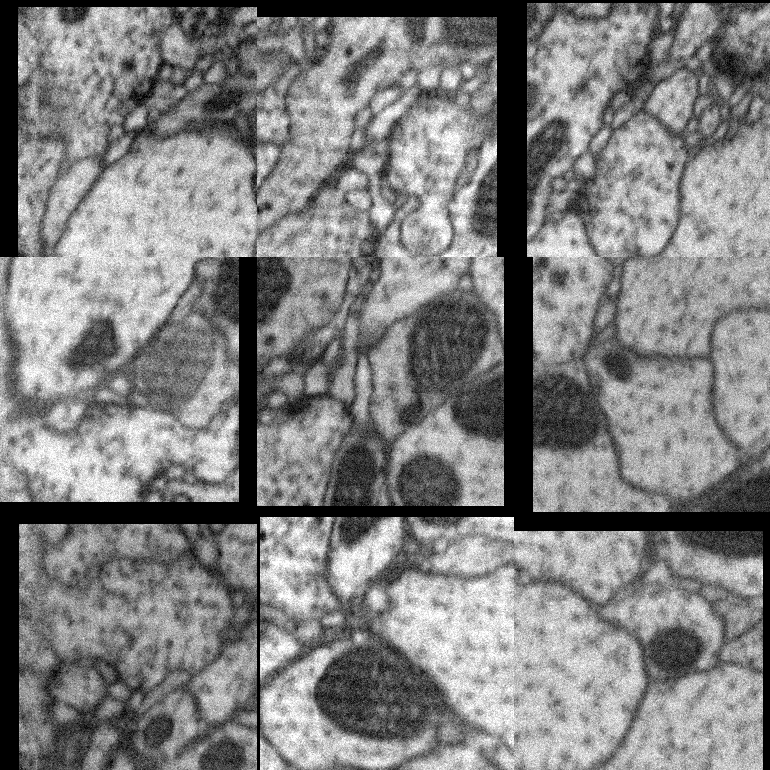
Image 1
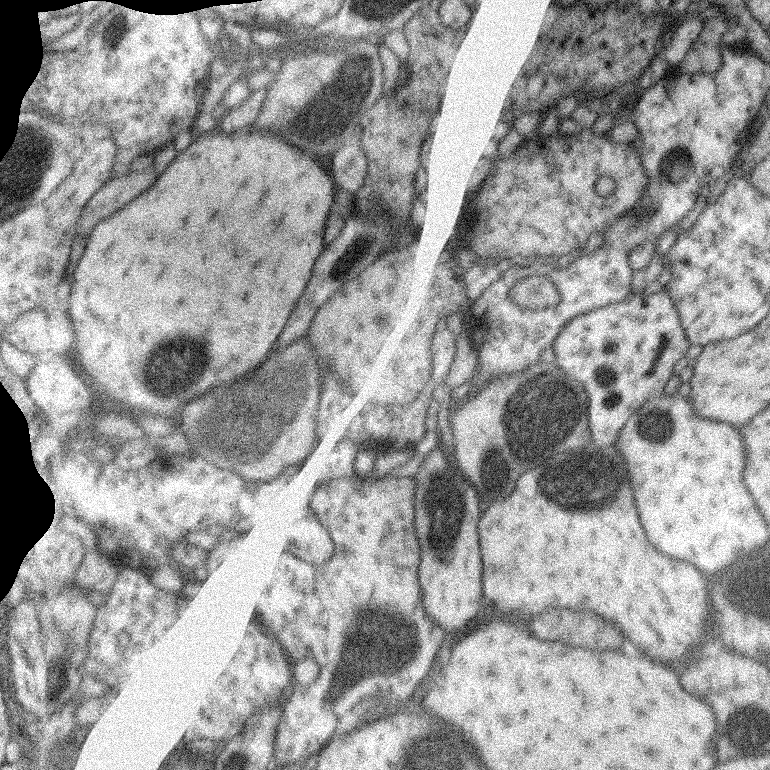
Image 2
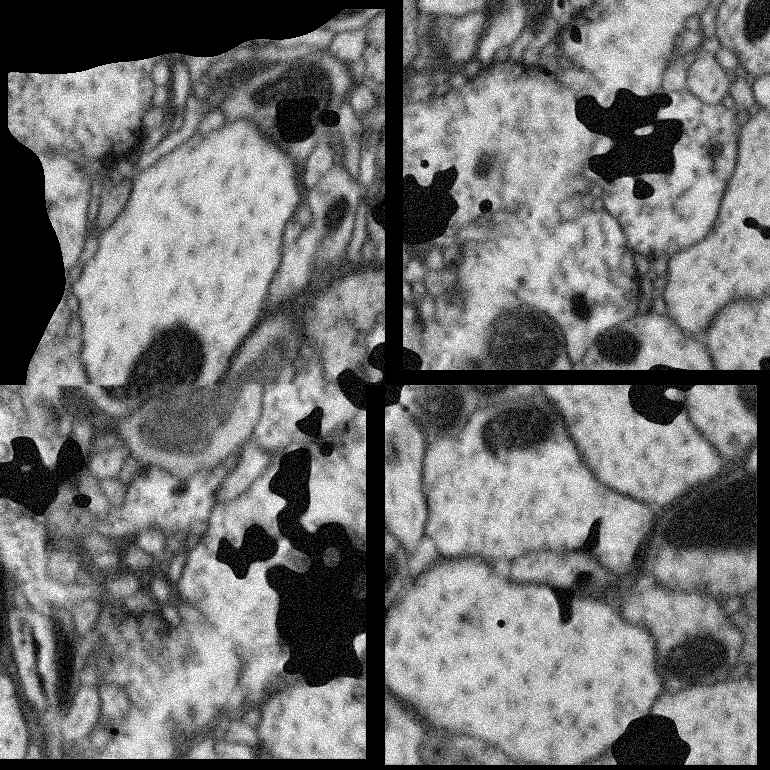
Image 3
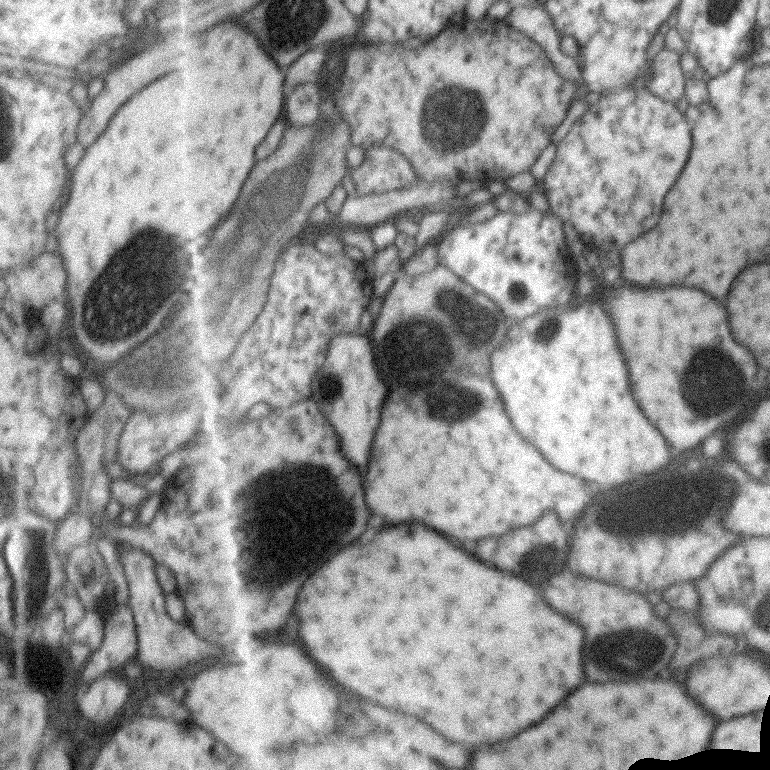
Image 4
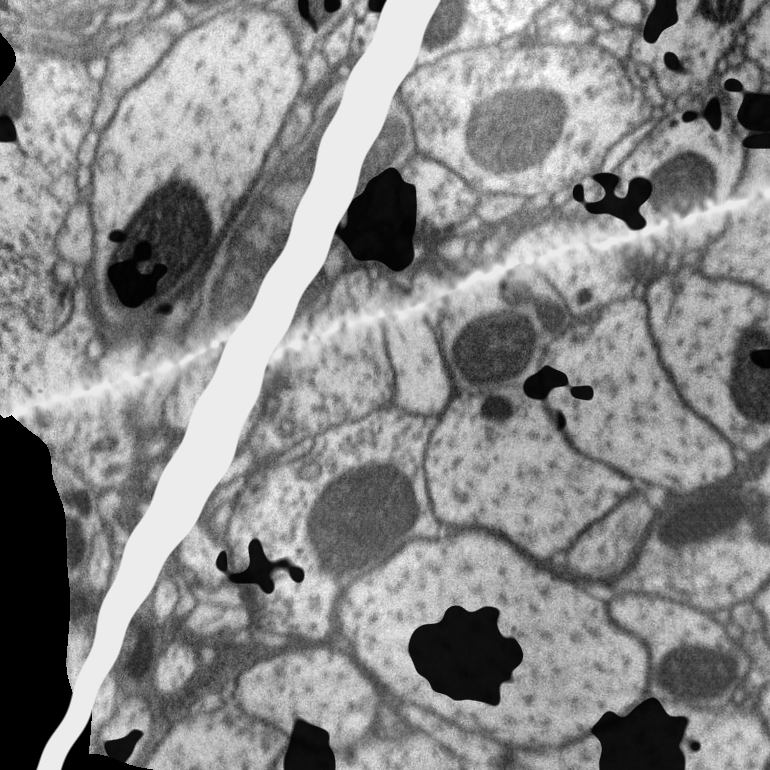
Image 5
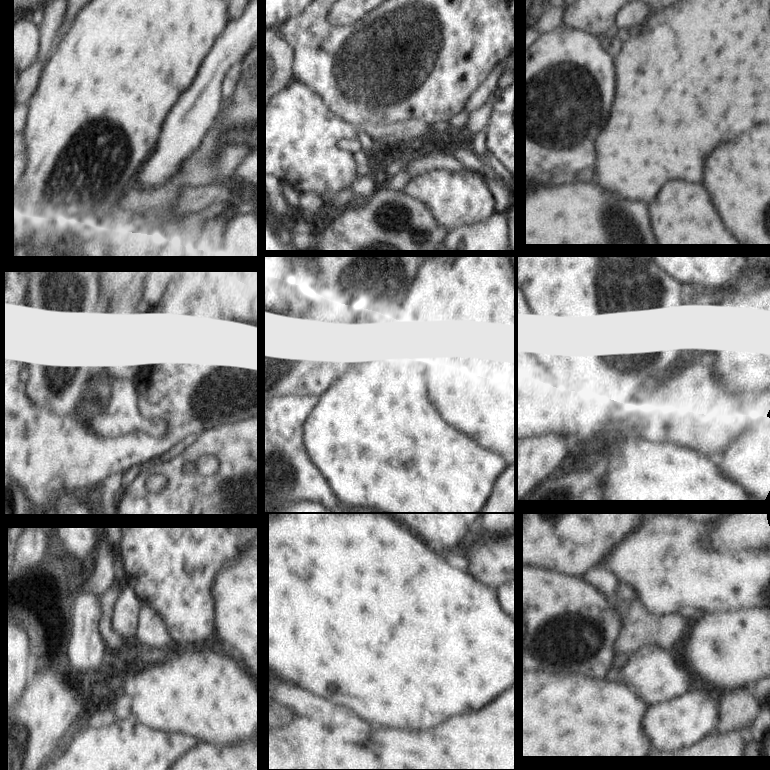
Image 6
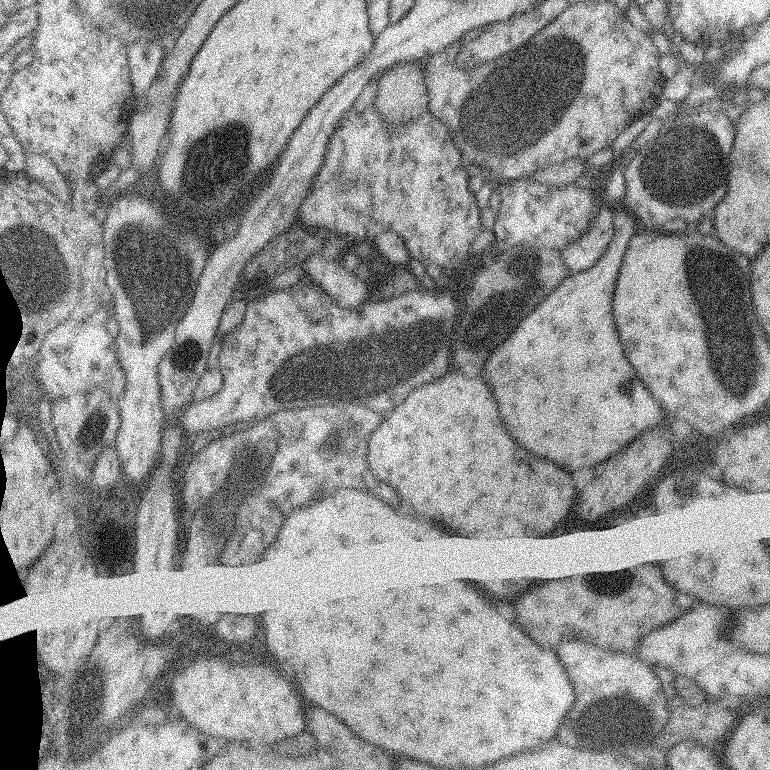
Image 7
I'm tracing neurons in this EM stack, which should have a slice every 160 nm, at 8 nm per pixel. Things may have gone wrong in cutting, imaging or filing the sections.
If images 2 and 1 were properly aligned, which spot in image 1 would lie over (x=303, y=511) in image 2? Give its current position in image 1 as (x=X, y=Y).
(x=209, y=438)

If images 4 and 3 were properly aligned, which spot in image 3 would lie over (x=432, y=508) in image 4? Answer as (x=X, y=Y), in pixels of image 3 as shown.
(x=475, y=537)

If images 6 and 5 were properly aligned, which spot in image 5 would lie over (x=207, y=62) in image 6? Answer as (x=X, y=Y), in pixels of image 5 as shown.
(x=285, y=99)

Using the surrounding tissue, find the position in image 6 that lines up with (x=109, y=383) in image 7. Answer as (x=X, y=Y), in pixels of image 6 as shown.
(x=20, y=435)

